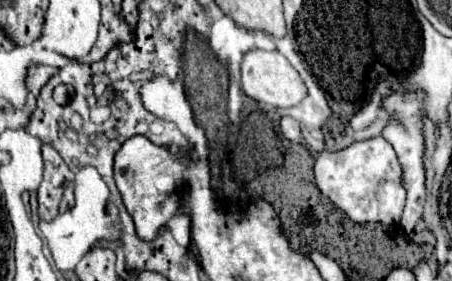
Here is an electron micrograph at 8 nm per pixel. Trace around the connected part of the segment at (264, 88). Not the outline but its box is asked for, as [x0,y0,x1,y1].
[240,50,306,110]

